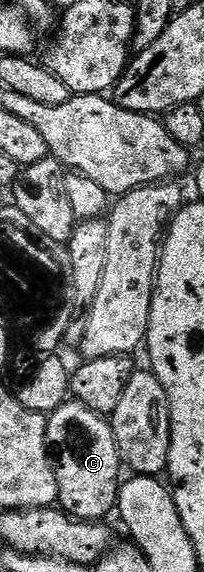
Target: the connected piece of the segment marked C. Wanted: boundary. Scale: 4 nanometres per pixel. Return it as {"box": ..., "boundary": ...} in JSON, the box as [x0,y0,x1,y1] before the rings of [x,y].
{"box":[47,399,121,522],"boundary":[[[68,399],[47,417],[47,451],[57,479],[58,508],[76,521],[102,522],[112,516],[119,499],[121,462],[110,420]]]}

